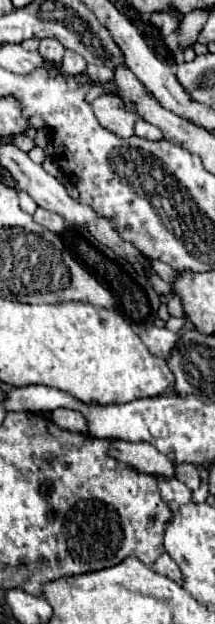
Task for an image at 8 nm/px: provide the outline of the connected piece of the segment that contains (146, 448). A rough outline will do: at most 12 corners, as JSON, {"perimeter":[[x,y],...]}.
{"perimeter":[[111,440],[109,456],[143,474],[173,476],[149,442]]}

